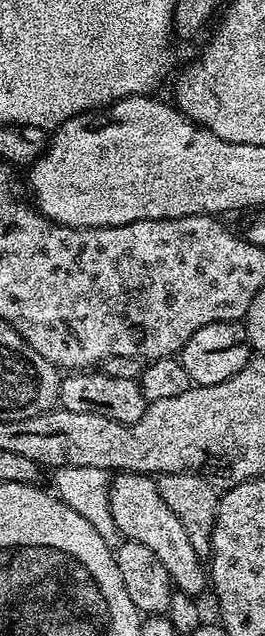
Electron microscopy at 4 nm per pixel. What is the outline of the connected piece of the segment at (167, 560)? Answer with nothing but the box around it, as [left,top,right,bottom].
[110,473,209,597]

